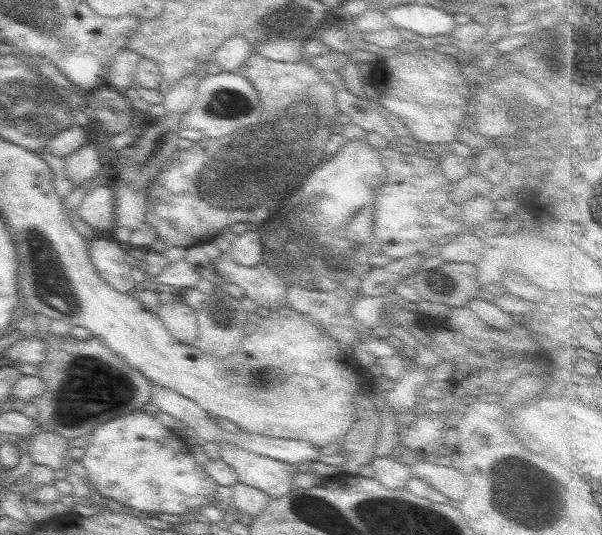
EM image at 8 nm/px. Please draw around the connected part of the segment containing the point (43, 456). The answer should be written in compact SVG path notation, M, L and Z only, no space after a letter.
M36 431L29 436L31 439L29 454L36 464L44 464L56 469L64 469L64 457L72 447L69 440L66 440L58 433L50 431Z

